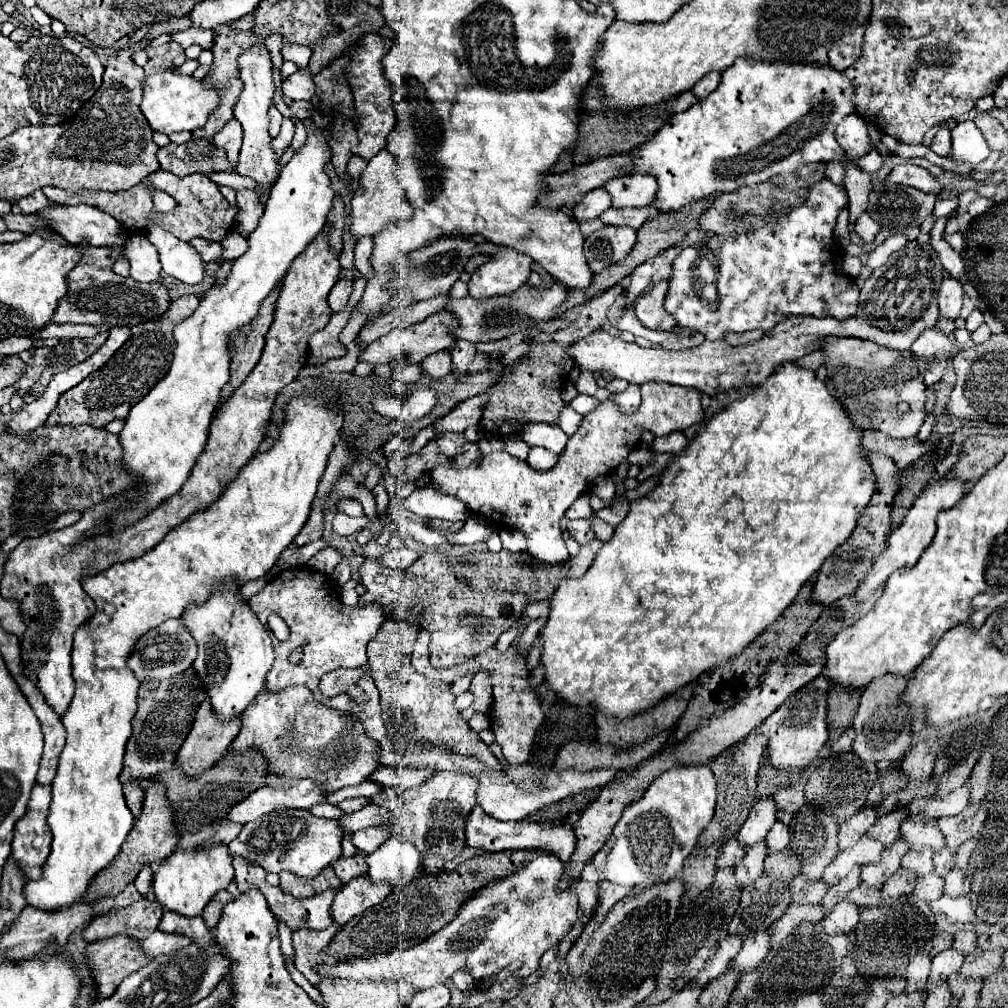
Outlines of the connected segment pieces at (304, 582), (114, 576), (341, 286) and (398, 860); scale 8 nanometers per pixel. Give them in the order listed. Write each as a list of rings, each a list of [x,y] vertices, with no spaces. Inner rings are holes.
[[[297,568],[281,572],[259,594],[249,598],[249,606],[261,622],[267,622],[269,614],[277,612],[291,628],[291,636],[285,642],[279,642],[271,634],[275,662],[267,674],[267,688],[281,690],[291,684],[307,684],[319,702],[329,704],[319,692],[321,676],[337,668],[361,668],[367,664],[367,644],[375,638],[387,616],[379,604],[343,604],[339,600],[337,586],[331,582],[333,580],[321,572]],[[291,648],[303,648],[303,658],[299,664],[291,664]]]
[[[319,378],[317,390],[291,398],[291,402],[285,406],[283,422],[277,426],[279,438],[269,450],[255,454],[245,464],[245,468],[241,468],[241,472],[237,472],[237,476],[225,486],[221,496],[211,506],[195,512],[189,520],[173,528],[147,554],[113,564],[105,572],[97,572],[97,576],[87,576],[85,580],[81,580],[85,592],[93,598],[97,610],[89,618],[89,622],[85,622],[75,632],[71,658],[77,688],[67,712],[61,716],[67,728],[67,744],[59,756],[57,776],[51,786],[53,802],[47,818],[53,832],[53,844],[41,878],[29,882],[23,890],[29,906],[41,908],[45,912],[55,912],[83,902],[83,896],[89,890],[93,876],[97,876],[101,868],[107,868],[115,860],[121,844],[133,828],[135,816],[127,808],[119,774],[123,768],[125,744],[133,730],[131,720],[137,710],[137,692],[141,686],[137,676],[133,676],[133,670],[127,666],[127,660],[133,654],[133,646],[137,644],[137,640],[151,628],[157,628],[157,624],[163,624],[169,618],[179,618],[189,604],[203,604],[217,582],[223,582],[229,576],[237,576],[241,582],[265,576],[277,562],[279,554],[293,542],[293,538],[307,522],[311,502],[327,466],[327,458],[335,442],[341,438],[343,424],[341,412],[337,414],[337,408],[329,406],[329,402],[339,396],[339,390],[333,390],[325,384],[327,382]]]
[[[339,280],[333,286],[333,290],[329,292],[329,306],[333,308],[333,312],[339,312],[345,308],[351,292],[353,292],[353,280]]]
[[[389,838],[375,852],[367,856],[371,880],[391,882],[393,886],[407,886],[419,874],[421,854],[409,842]]]

